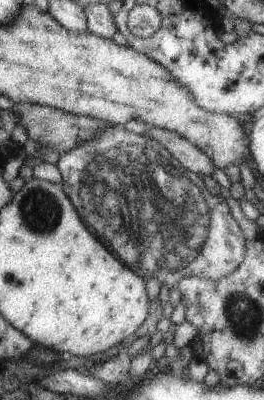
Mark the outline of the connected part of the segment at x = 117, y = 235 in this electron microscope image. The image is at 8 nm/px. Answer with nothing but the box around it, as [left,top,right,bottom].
[55,123,245,288]

